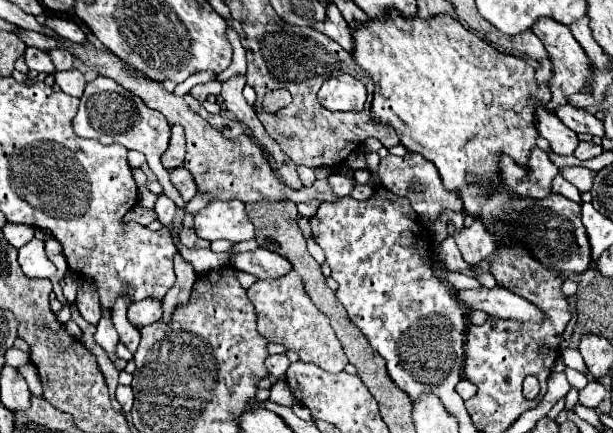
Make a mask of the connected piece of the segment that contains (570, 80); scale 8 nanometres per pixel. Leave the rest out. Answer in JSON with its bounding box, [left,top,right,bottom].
[531,19,595,111]

